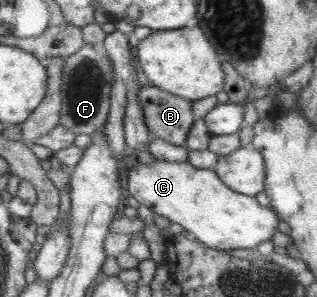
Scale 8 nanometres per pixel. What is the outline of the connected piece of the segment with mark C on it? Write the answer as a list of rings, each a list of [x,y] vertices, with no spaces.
[[[156,160],[152,165],[135,161],[129,169],[127,190],[155,215],[179,224],[201,243],[217,250],[256,249],[259,243],[274,239],[278,222],[282,221],[274,209],[262,207],[256,197],[228,187],[215,170],[198,168],[187,161]]]

